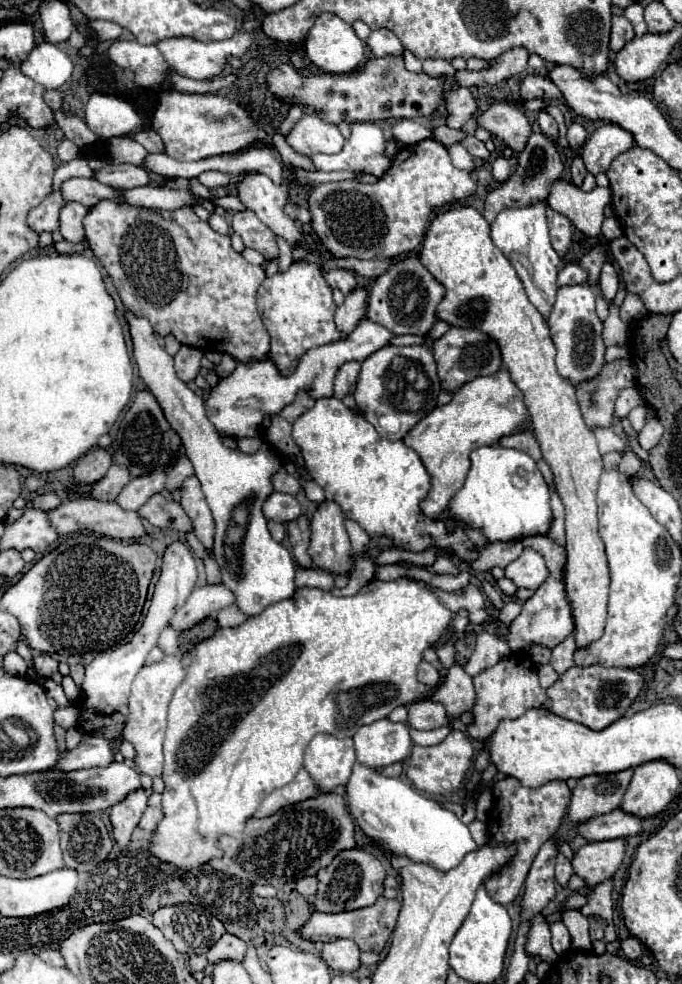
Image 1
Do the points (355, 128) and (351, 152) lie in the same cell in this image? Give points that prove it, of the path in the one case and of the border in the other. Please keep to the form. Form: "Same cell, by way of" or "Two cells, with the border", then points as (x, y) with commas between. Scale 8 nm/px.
Same cell, by way of (355, 152)

